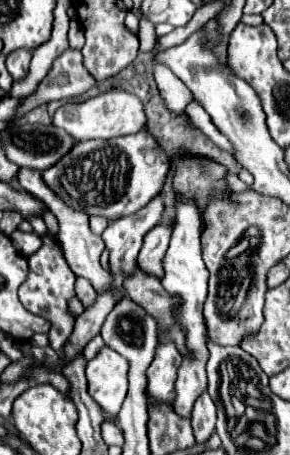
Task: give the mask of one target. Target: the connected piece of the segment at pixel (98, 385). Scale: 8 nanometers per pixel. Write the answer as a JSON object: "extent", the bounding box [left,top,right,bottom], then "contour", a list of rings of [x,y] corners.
{"extent":[87,347,127,415],"contour":[[[103,347],[97,357],[87,363],[89,393],[99,403],[99,407],[111,415],[117,415],[125,401],[127,371],[127,359],[115,355],[115,351],[109,347]]]}

